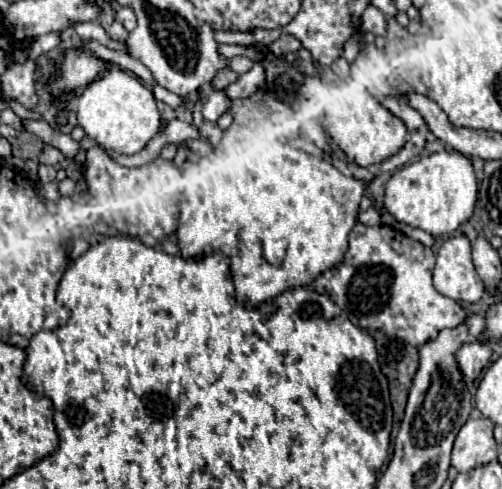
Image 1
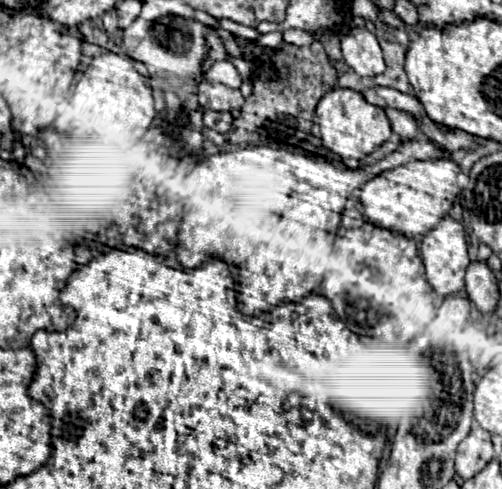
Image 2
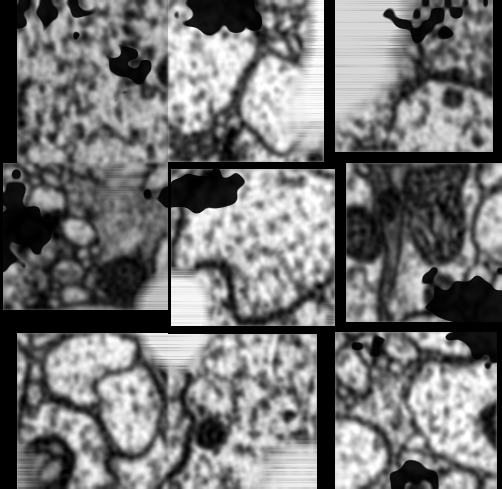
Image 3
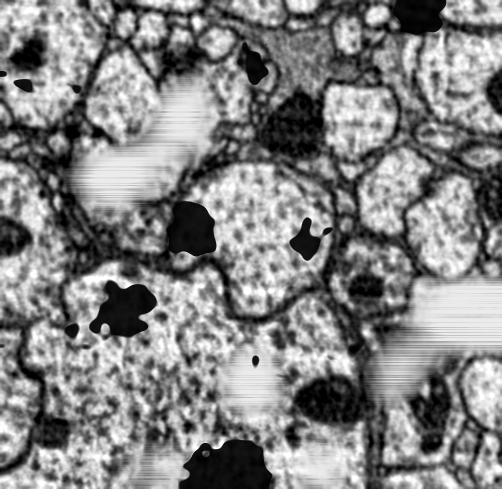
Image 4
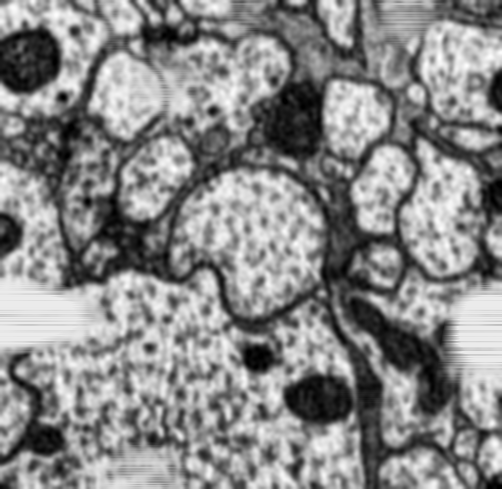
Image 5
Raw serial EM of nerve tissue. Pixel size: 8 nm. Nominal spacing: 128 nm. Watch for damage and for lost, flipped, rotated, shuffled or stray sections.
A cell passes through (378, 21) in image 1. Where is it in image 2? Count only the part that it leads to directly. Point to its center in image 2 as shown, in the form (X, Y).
(361, 6)

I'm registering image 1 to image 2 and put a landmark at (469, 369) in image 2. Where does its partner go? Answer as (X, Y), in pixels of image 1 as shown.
(468, 364)

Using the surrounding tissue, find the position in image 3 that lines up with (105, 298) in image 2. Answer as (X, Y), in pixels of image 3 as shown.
(423, 120)

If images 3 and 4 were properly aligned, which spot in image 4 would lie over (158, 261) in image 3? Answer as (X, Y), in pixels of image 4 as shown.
(323, 114)

